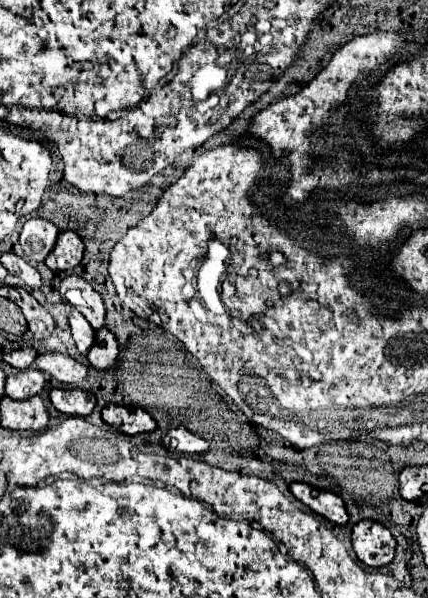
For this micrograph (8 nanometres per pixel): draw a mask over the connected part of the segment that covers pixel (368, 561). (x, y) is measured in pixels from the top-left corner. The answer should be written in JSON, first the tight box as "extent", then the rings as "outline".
{"extent":[351,521,395,567],"outline":[[[359,521],[351,533],[353,551],[369,567],[389,565],[395,557],[395,537],[377,521]]]}

